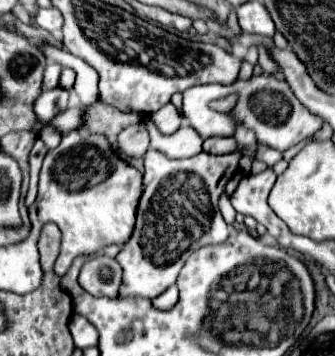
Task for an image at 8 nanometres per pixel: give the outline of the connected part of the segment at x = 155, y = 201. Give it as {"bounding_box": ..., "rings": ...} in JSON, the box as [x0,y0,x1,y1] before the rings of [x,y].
{"bounding_box":[116,147,242,299],"rings":[[[242,147],[226,155],[210,155],[200,153],[190,159],[168,159],[164,153],[148,149],[144,155],[144,193],[138,205],[138,219],[132,237],[124,243],[122,251],[116,255],[116,261],[124,269],[120,297],[142,295],[146,299],[154,299],[164,293],[170,285],[176,283],[176,277],[190,255],[190,249],[198,249],[210,243],[224,243],[228,239],[228,225],[224,223],[218,211],[218,199],[224,193],[226,183],[238,171],[238,161],[242,157]]]}

